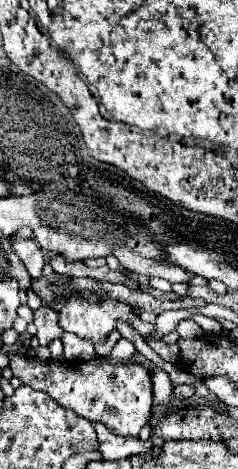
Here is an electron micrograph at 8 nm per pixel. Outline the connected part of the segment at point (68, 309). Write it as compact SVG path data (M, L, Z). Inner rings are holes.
M73 292L65 302L63 302L63 308L59 310L59 326L65 330L65 332L73 332L77 334L79 338L85 338L93 344L103 344L107 340L107 336L117 330L117 322L123 320L127 322L131 328L135 328L137 334L141 336L147 336L155 330L155 324L145 324L139 316L135 316L133 312L133 306L125 304L125 302L119 302L119 300L111 300L111 298L97 298L97 300L89 300L85 298L83 294L77 294Z

